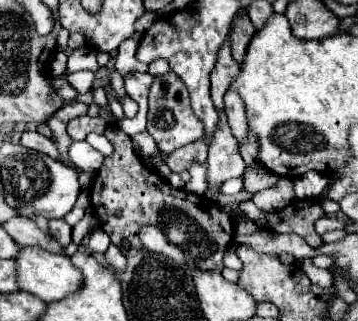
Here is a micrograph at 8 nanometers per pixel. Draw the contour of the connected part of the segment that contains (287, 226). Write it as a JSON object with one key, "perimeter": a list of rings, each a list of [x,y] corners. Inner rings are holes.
{"perimeter":[[[302,199],[296,205],[284,207],[280,213],[268,213],[266,221],[276,233],[296,233],[306,239],[308,245],[318,247],[322,243],[320,235],[314,231],[314,223],[324,217],[318,199]]]}

